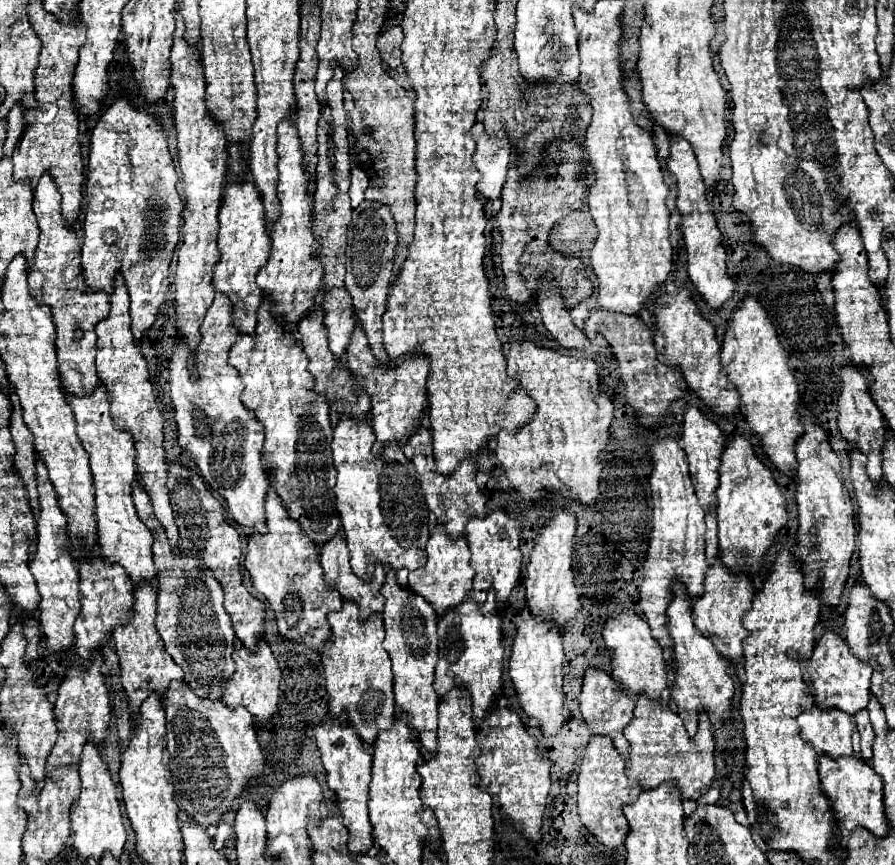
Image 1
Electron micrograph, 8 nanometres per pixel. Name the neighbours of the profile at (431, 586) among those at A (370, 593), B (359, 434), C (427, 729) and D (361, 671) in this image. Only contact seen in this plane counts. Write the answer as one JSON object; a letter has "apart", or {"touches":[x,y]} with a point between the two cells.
{"A":"apart","B":{"touches":[425,550]},"C":{"touches":[425,599]},"D":"apart"}

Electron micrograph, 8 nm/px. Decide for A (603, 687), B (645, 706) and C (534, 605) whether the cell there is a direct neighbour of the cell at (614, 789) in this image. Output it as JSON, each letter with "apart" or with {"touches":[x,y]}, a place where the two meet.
{"A":{"touches":[612,744]},"B":{"touches":[626,775]},"C":"apart"}

